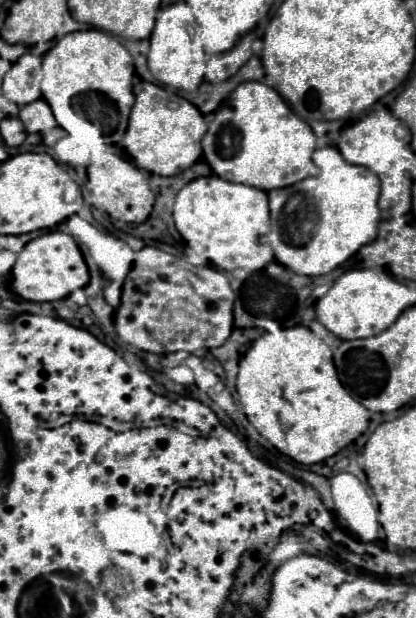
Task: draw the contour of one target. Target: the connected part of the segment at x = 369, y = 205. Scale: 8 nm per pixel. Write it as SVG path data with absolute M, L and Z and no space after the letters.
M334 146L314 150L314 164L320 168L318 176L304 178L302 182L288 188L270 190L272 230L270 234L266 234L266 242L272 246L276 260L294 270L296 274L304 276L322 276L340 266L358 248L362 248L364 244L372 242L378 236L378 224L380 224L380 208L378 208L380 178L376 178L372 170L348 164Z

